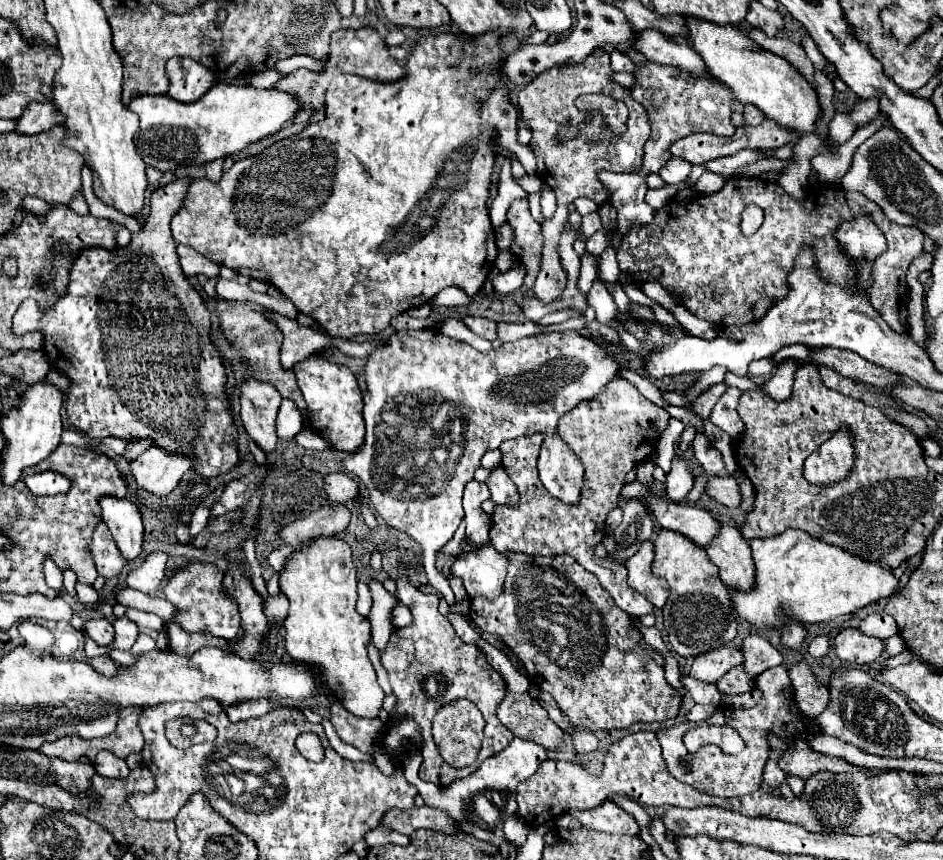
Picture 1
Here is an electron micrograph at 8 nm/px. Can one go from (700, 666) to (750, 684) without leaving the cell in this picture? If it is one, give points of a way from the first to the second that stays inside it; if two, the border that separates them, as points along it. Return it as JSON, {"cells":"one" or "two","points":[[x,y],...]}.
{"cells":"two","points":[[716,683],[719,679],[722,679],[724,677],[724,674],[728,673],[728,670],[734,669],[735,667],[741,665],[741,663],[744,663]]}

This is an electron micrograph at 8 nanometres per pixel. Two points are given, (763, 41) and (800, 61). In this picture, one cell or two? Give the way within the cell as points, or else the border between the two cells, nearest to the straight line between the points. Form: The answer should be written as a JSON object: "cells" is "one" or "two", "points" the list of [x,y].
{"cells":"one","points":[[783,45]]}

